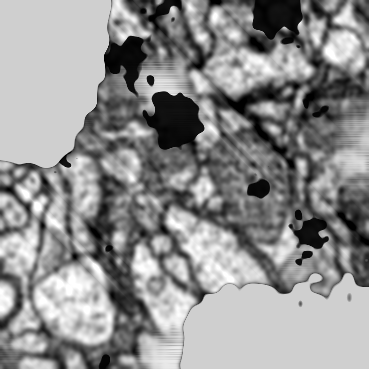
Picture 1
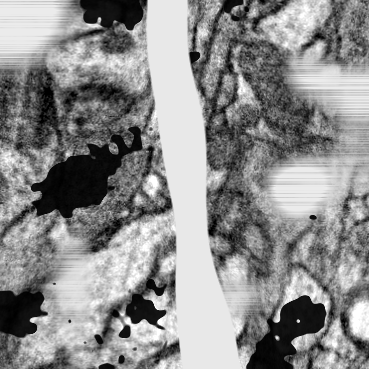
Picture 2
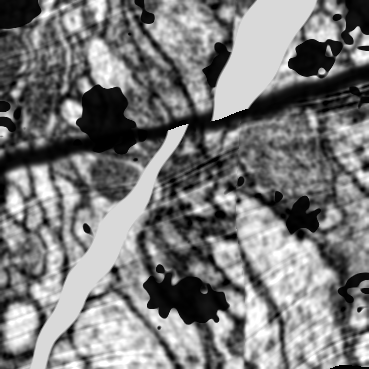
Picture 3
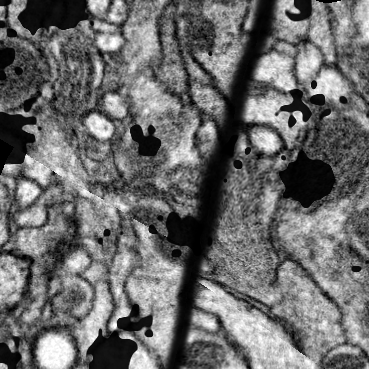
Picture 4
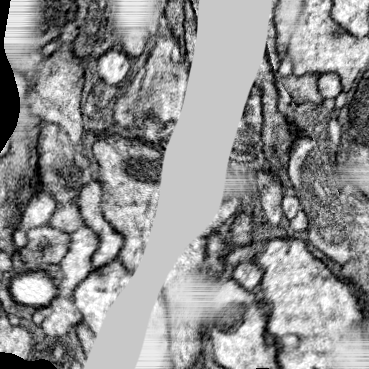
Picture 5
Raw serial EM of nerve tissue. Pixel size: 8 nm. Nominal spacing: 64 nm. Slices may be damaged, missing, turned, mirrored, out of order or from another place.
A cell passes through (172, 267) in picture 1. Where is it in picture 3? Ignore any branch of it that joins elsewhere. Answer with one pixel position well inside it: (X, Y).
(236, 303)

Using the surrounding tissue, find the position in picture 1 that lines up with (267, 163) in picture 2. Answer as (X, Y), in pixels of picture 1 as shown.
(125, 158)

